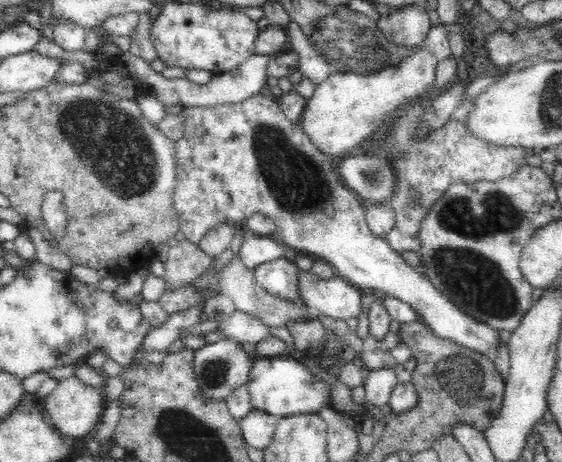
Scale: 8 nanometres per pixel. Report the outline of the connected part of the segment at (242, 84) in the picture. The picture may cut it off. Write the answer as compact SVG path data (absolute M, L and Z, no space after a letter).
M130 52L122 53L120 56L122 62L124 62L125 70L127 74L130 74L131 79L141 85L147 85L147 87L153 88L157 100L161 102L161 104L164 104L165 107L183 104L184 107L201 108L222 104L241 103L251 96L259 95L262 87L266 86L266 81L268 79L266 68L270 57L271 55L260 55L255 53L233 70L226 73L215 74L210 82L197 85L190 82L187 78L164 78L162 73L151 68L149 62L138 56L133 56Z

